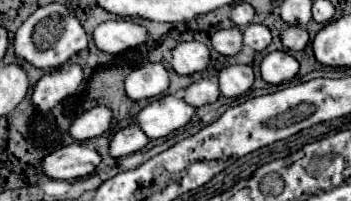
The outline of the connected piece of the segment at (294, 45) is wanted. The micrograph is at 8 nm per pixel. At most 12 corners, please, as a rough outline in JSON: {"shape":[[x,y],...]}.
{"shape":[[289,27],[281,41],[291,51],[303,51],[309,33],[303,27]]}

